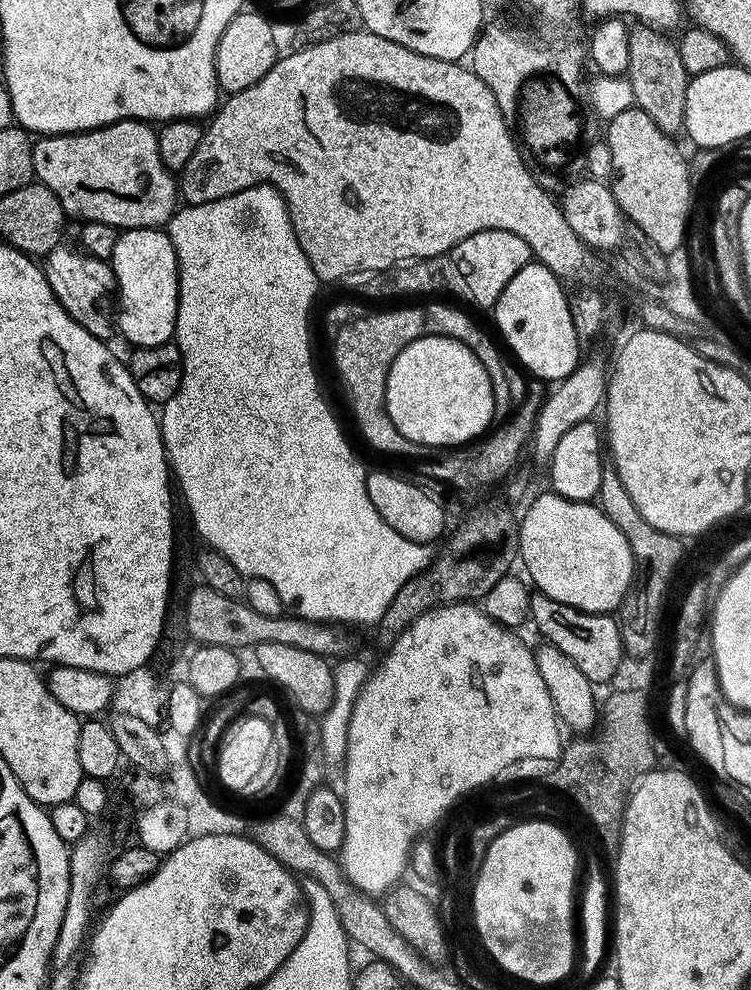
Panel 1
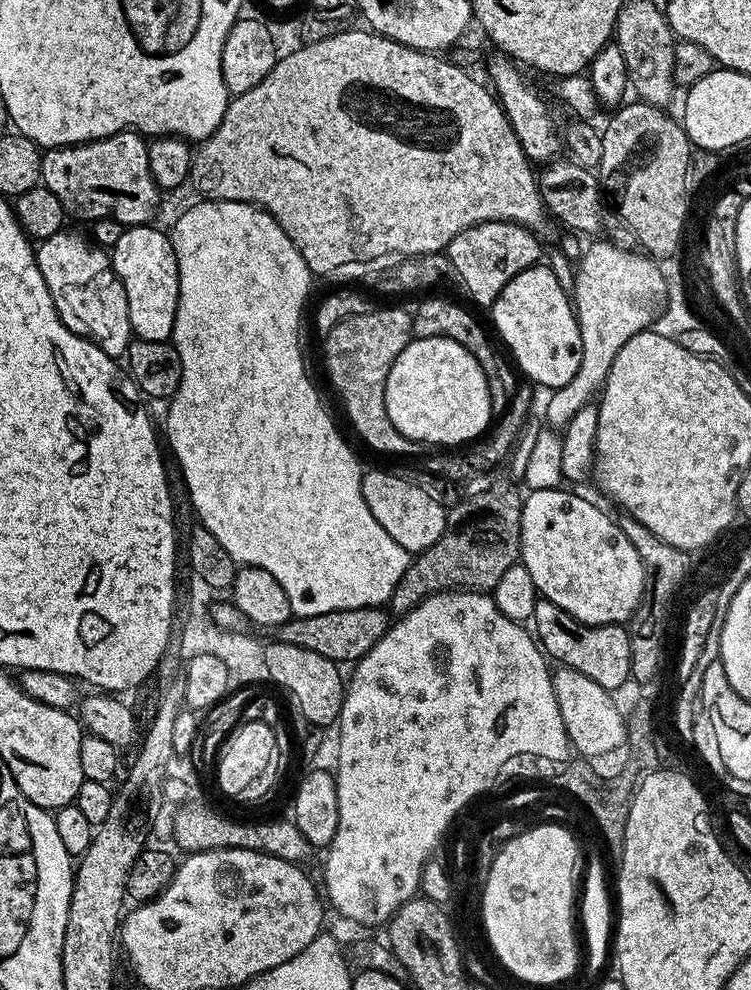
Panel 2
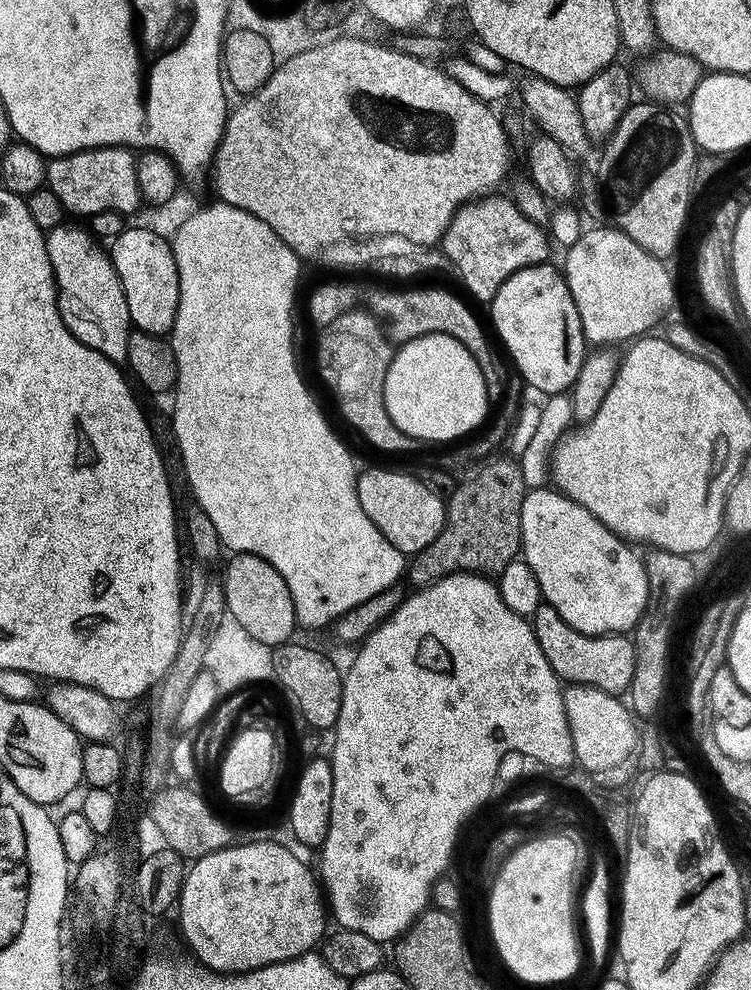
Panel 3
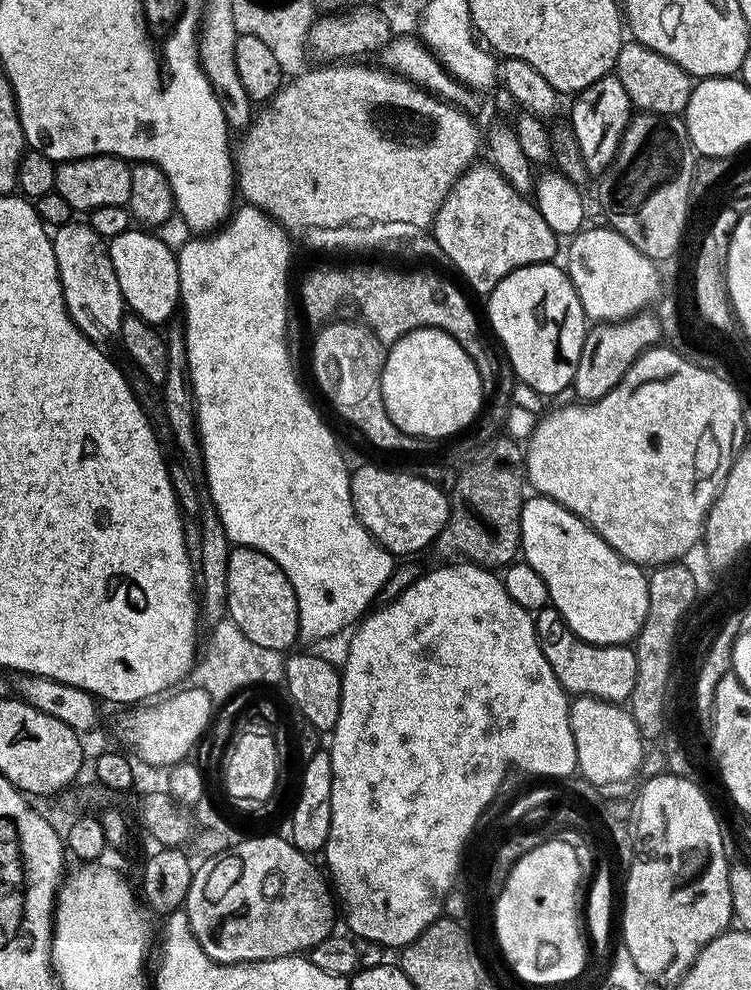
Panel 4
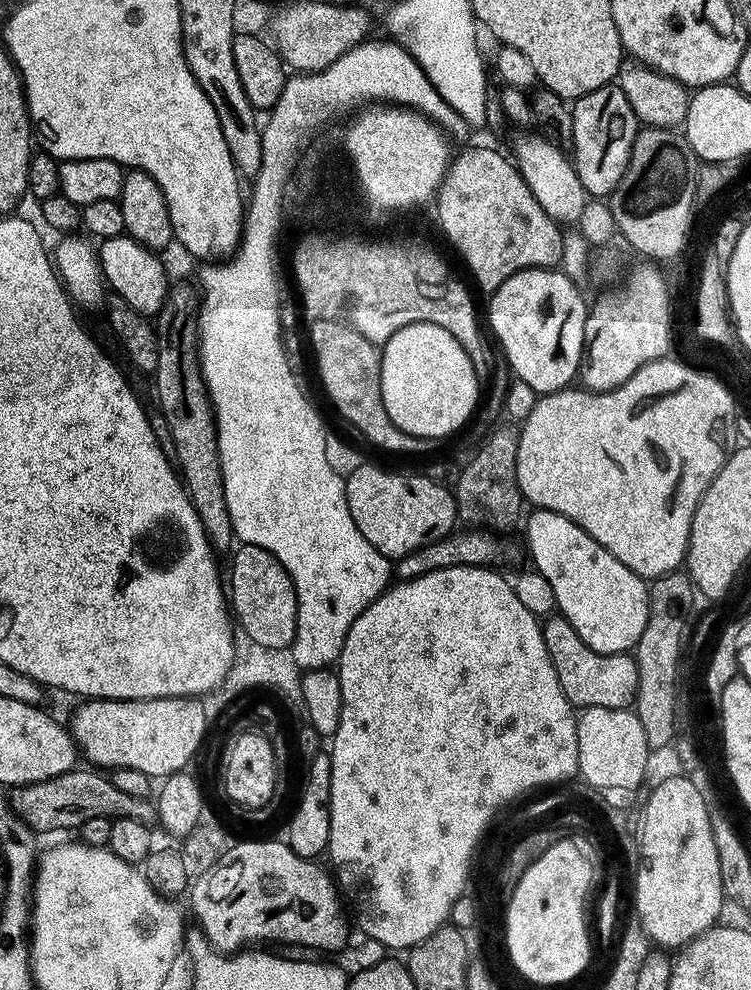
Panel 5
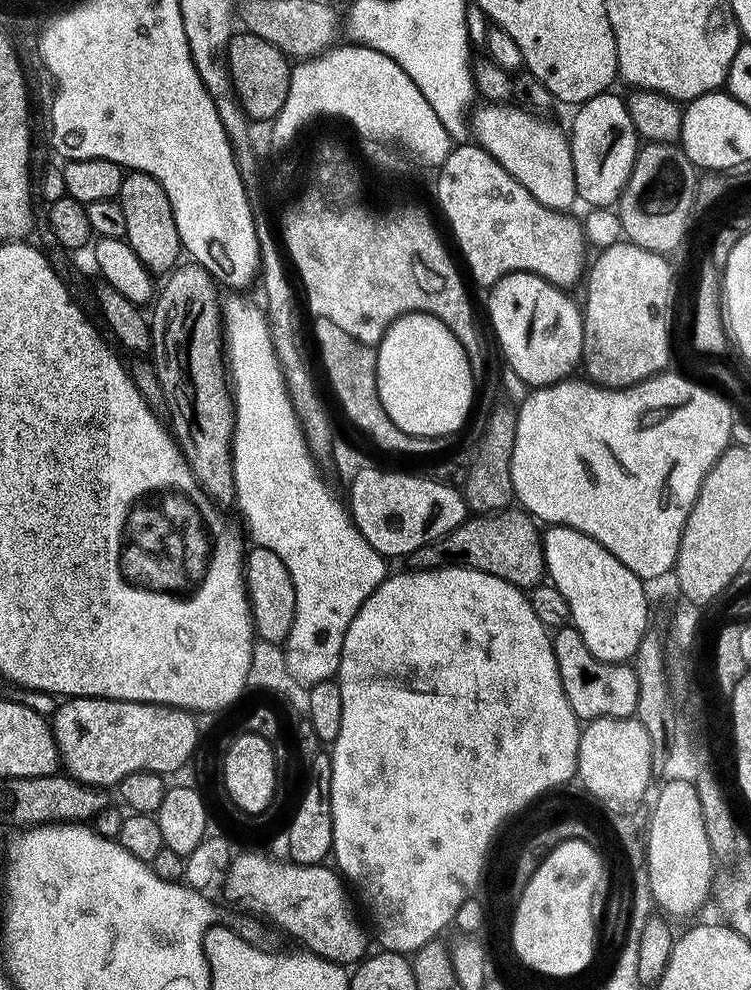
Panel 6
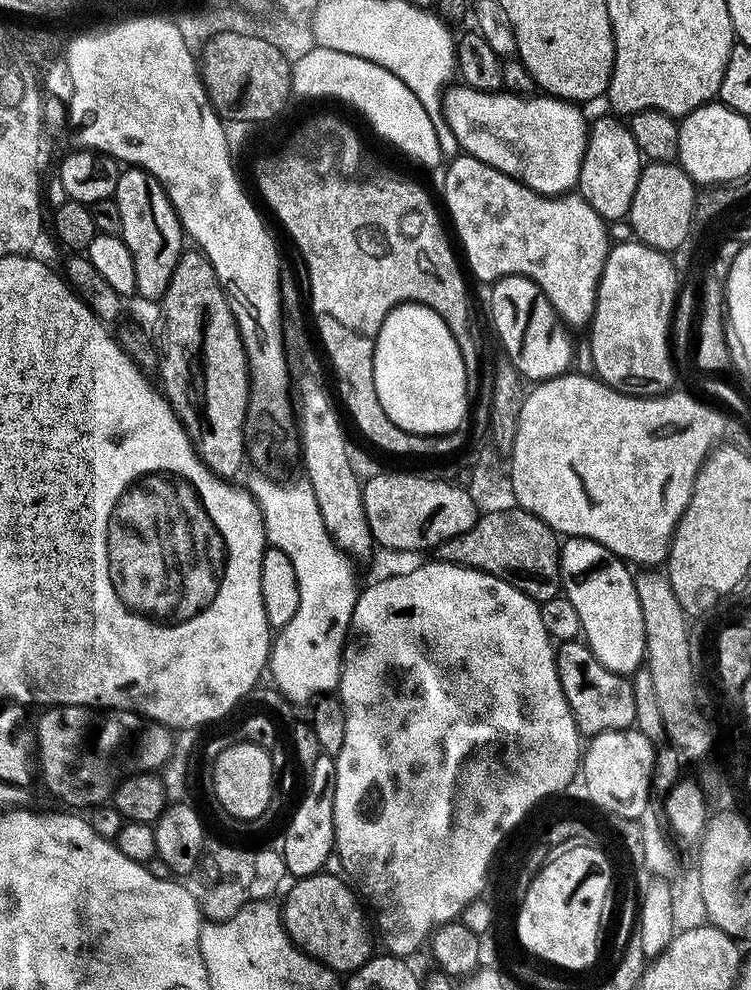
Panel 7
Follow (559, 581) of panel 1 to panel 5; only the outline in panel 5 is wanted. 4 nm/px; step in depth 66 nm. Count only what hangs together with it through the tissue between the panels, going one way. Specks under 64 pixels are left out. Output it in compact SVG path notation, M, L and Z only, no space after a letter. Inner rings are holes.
M543 510L533 513L528 520L528 548L532 551L533 562L536 563L533 564L535 571L544 575L553 587L559 615L571 622L572 629L576 631L585 648L609 654L624 654L635 649L647 626L649 585L625 564L618 562L614 554L607 552L593 536L586 534L586 530L582 530L570 518Z

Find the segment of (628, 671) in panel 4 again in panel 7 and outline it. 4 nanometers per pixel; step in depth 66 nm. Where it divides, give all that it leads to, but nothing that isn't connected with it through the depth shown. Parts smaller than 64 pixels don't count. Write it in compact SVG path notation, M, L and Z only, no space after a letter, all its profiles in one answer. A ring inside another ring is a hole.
M579 639L559 645L556 653L556 669L562 682L562 690L568 699L572 717L581 737L591 738L603 732L613 732L635 725L635 692L627 675L611 672Z

